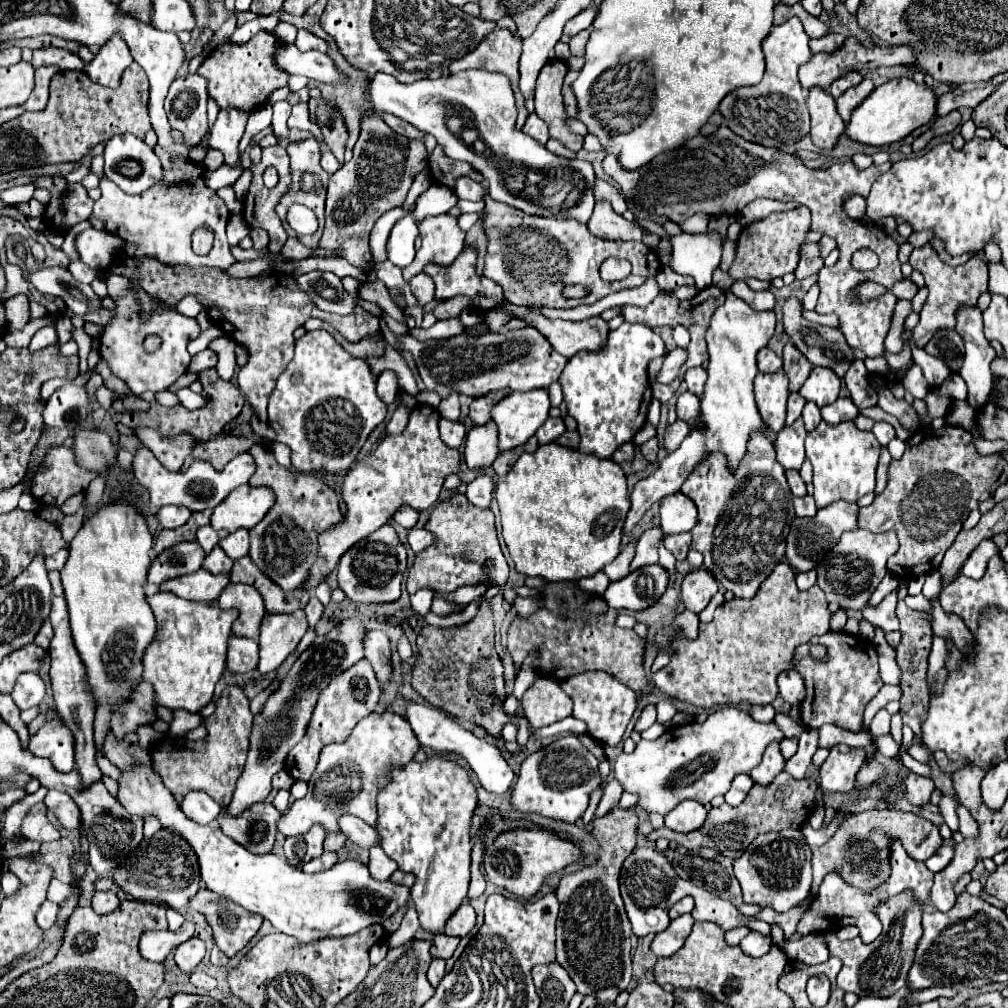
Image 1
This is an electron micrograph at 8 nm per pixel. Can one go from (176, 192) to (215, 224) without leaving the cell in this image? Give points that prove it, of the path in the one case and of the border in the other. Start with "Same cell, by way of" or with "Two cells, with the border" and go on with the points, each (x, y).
Same cell, by way of (195, 209)

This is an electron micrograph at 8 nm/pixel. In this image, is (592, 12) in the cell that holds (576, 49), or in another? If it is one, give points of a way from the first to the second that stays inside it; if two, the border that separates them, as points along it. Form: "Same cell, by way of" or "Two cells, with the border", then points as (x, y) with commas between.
Two cells, with the border (571, 37), (576, 36), (578, 32), (587, 29), (590, 30)

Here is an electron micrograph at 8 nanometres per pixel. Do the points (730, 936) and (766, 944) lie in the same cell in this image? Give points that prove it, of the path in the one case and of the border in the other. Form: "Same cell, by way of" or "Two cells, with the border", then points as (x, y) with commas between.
Two cells, with the border (740, 945), (740, 942), (742, 942), (742, 940), (751, 931)

